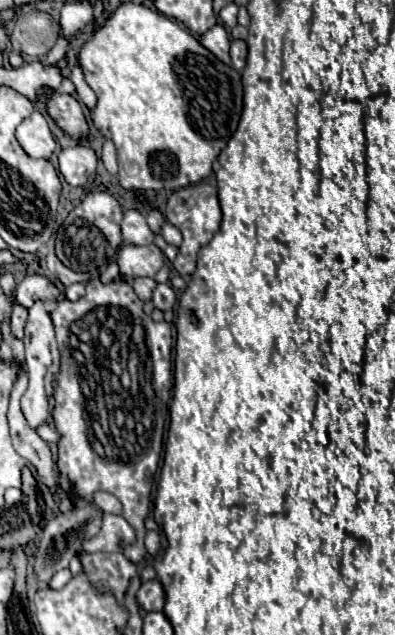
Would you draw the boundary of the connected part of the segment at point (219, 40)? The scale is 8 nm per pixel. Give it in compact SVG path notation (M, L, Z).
M216 24L212 30L208 30L208 34L200 36L200 44L202 44L204 48L208 48L220 62L230 64L230 56L228 56L230 40L228 40L228 34L226 34L224 26Z

